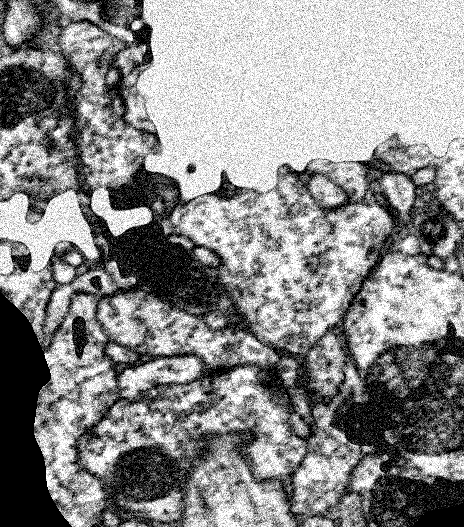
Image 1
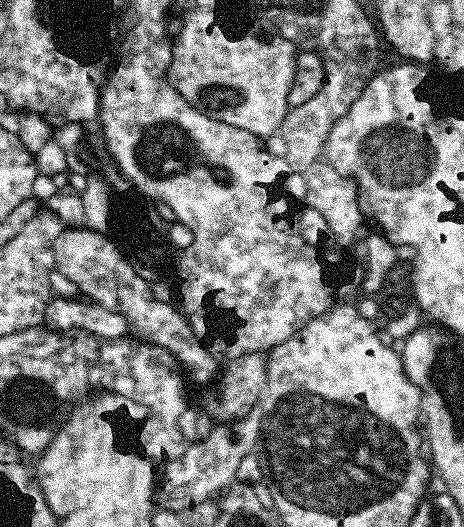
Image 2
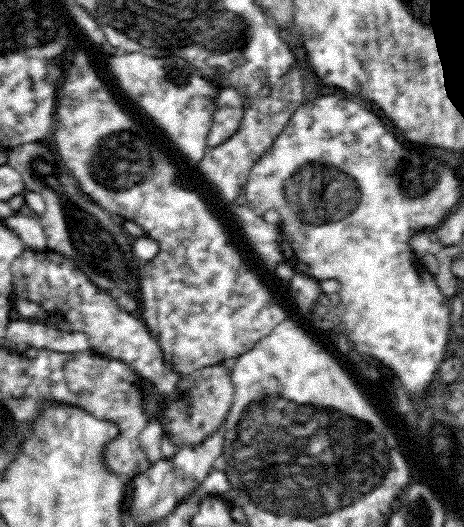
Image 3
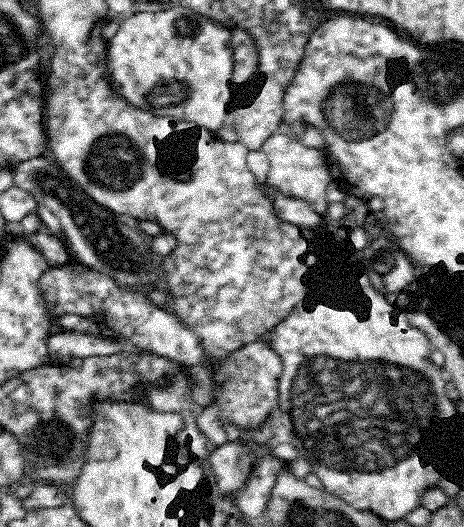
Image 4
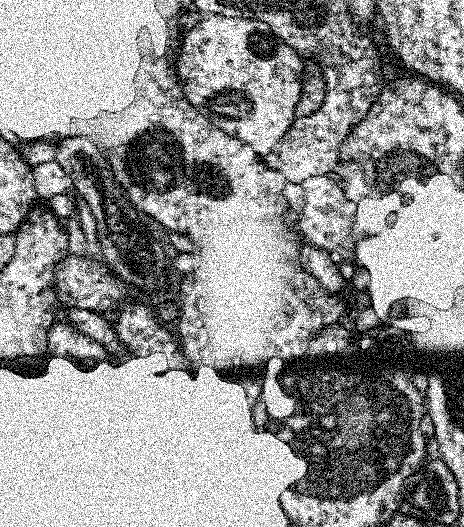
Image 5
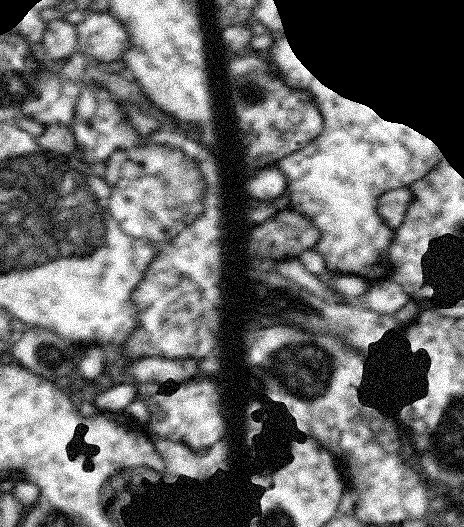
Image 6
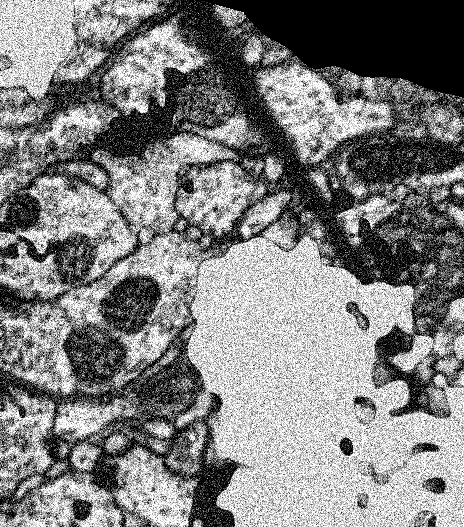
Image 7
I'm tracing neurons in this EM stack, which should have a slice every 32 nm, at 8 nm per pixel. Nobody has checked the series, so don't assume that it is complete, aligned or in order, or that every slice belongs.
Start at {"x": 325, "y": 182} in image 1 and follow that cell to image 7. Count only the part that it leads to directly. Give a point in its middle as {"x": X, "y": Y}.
{"x": 264, "y": 211}

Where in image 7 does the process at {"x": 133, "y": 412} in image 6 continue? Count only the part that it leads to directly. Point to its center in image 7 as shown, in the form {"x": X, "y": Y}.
{"x": 256, "y": 166}

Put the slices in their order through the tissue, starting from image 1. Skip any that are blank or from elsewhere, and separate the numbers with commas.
1, 2, 3, 4, 5, 6, 7

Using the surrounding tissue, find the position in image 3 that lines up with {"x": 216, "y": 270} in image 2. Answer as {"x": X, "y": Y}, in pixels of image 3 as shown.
{"x": 182, "y": 279}

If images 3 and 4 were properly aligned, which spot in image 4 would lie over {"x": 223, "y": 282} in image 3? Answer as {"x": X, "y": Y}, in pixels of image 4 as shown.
{"x": 242, "y": 262}

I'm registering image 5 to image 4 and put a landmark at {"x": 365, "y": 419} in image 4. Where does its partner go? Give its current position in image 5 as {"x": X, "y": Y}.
{"x": 336, "y": 443}

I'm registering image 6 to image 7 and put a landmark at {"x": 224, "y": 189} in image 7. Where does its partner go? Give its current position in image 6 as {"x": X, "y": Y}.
{"x": 180, "y": 412}

